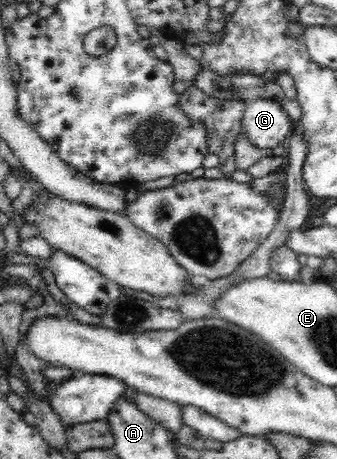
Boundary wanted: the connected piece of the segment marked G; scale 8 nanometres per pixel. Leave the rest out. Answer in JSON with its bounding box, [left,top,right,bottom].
[241,99,293,149]

